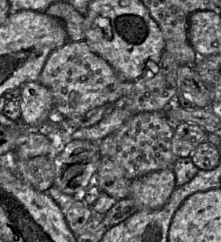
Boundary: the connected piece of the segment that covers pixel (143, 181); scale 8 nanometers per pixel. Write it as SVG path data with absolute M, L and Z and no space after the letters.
M172 169L148 173L131 181L129 198L133 199L139 210L157 210L170 199L176 188Z

